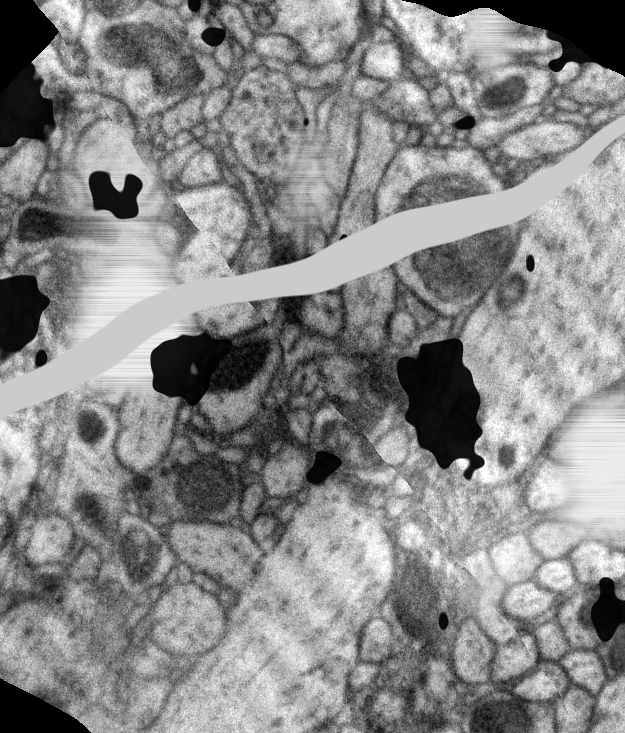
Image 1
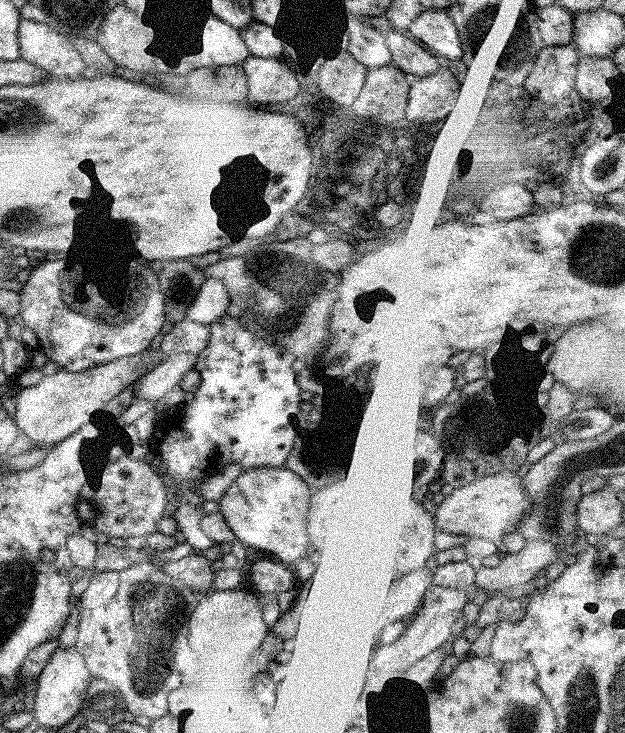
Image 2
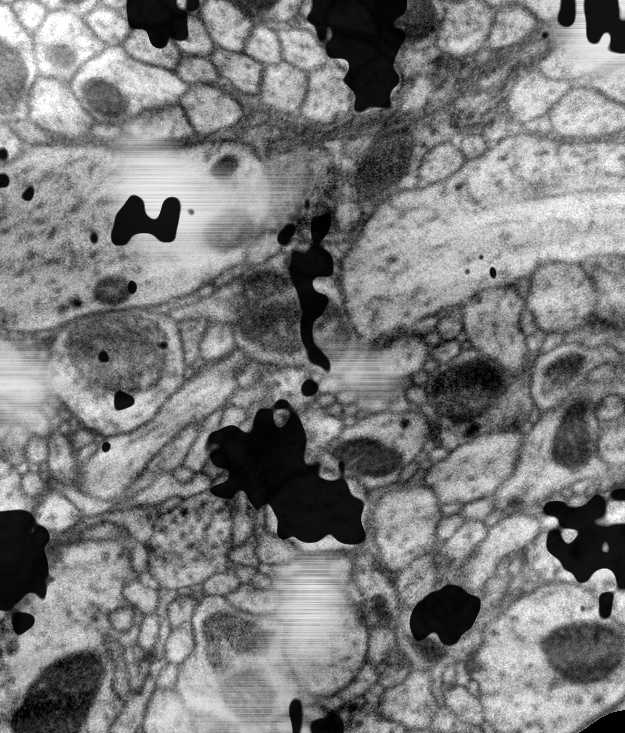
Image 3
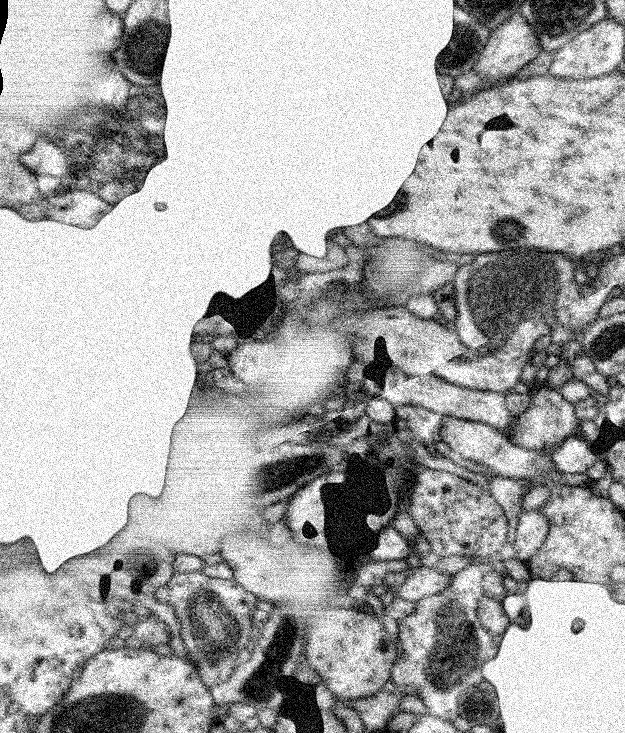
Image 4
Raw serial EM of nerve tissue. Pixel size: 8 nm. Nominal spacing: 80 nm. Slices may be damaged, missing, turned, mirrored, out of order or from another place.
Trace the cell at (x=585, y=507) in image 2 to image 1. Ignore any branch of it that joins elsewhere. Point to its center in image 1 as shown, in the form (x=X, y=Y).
(x=53, y=533)

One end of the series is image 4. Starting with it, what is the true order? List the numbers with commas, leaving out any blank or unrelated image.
4, 1, 3, 2

